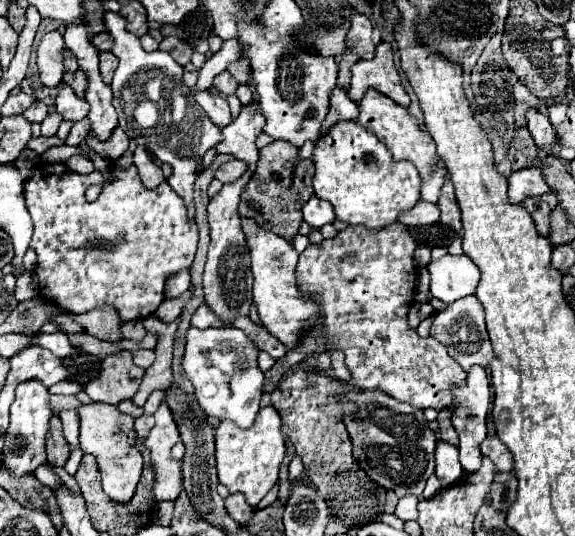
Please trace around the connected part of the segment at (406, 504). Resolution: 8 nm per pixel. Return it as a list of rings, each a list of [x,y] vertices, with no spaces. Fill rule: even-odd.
[[[406,494],[406,496],[400,498],[400,502],[398,502],[394,514],[396,514],[398,518],[402,518],[402,520],[416,520],[416,516],[418,516],[416,504],[418,504],[418,498]]]

